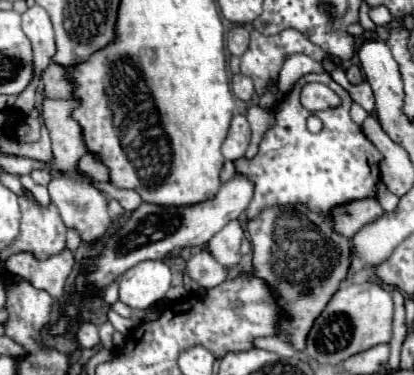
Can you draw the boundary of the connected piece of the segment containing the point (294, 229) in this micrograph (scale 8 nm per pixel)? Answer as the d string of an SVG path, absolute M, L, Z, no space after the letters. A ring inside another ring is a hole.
M307 74L303 76L293 90L275 106L277 124L265 134L259 154L253 160L241 158L237 160L237 170L247 172L251 180L255 180L255 196L247 208L249 218L249 234L253 244L253 274L267 280L267 284L277 294L277 304L287 314L287 318L279 324L279 328L289 336L295 350L305 348L307 332L311 330L311 324L323 312L331 296L337 292L341 282L349 276L349 262L351 262L351 242L331 228L329 210L337 204L345 204L351 200L371 198L377 194L377 180L379 180L379 150L367 140L367 136L361 132L361 128L349 118L351 108L351 96L347 90L343 90L339 84L331 80L329 74ZM309 82L321 82L329 86L333 92L339 94L341 106L329 108L323 112L307 112L301 102L299 94L301 88ZM315 114L323 122L323 130L319 134L311 134L305 130L305 120Z

